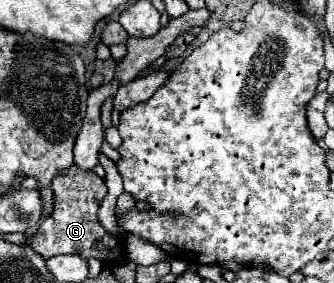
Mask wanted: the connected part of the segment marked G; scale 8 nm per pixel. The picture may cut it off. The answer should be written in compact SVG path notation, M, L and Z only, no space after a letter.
M69 167L63 171L63 175L57 175L53 179L53 211L47 219L43 219L39 231L29 237L29 247L37 251L39 255L79 255L81 259L99 259L105 267L113 267L127 259L125 249L121 247L121 241L107 233L105 227L97 219L97 211L101 207L101 201L107 195L107 185L101 177L97 177L93 171L83 171L79 167Z

